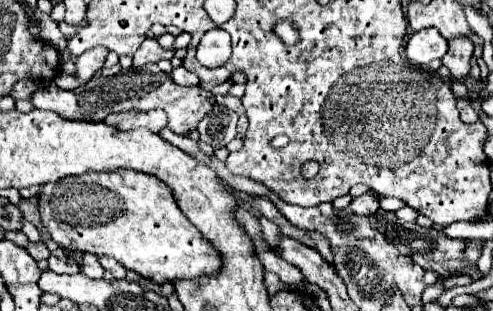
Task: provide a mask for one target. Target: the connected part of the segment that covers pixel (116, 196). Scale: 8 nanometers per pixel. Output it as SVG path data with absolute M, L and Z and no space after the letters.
M110 171L110 173L86 173L70 179L60 179L58 183L48 183L42 187L40 217L52 239L66 251L84 251L96 257L114 257L122 267L140 273L152 283L176 283L180 279L198 279L202 275L216 275L222 269L222 255L216 247L202 237L196 225L178 207L178 201L170 187L156 179L154 175L138 171Z

